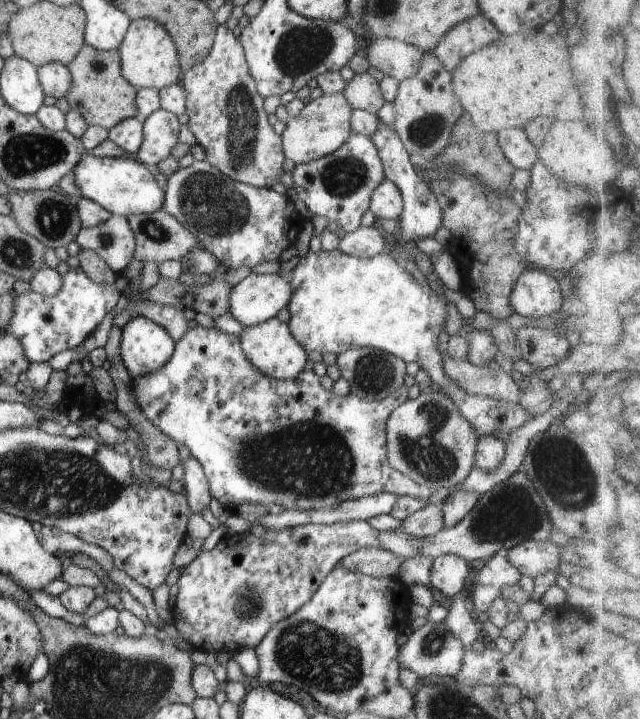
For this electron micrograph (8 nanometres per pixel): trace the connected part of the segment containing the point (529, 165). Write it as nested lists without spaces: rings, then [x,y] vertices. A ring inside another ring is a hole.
[[[506,128],[498,136],[502,153],[514,169],[530,171],[540,160],[539,150],[530,143],[524,128]]]

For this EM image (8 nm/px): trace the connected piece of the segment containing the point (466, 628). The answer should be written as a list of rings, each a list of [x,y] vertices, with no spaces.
[[[471,586],[465,588],[452,599],[449,616],[445,620],[445,627],[451,631],[465,645],[471,649],[474,642],[484,636],[481,623],[472,618]]]

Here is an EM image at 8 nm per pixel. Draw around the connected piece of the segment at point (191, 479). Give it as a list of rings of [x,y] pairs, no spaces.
[[[190,455],[184,462],[181,462],[184,469],[184,478],[181,483],[185,487],[185,496],[187,504],[192,513],[201,514],[204,506],[210,505],[212,496],[209,492],[209,486],[202,466],[195,457]]]

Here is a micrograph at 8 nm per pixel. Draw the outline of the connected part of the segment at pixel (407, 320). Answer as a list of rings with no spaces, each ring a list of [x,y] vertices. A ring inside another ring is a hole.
[[[321,249],[319,252],[309,250],[306,256],[299,259],[300,262],[289,277],[293,296],[287,307],[291,314],[287,326],[308,354],[320,352],[322,355],[326,353],[340,355],[352,348],[369,347],[393,354],[396,358],[404,360],[404,364],[416,362],[458,406],[460,414],[474,428],[478,440],[489,435],[493,436],[494,433],[516,430],[530,420],[531,415],[519,403],[472,396],[446,376],[442,368],[444,356],[438,350],[438,338],[446,330],[446,300],[440,298],[436,292],[432,292],[429,284],[418,284],[393,254],[378,254],[373,258],[362,259],[338,250],[327,252]]]

